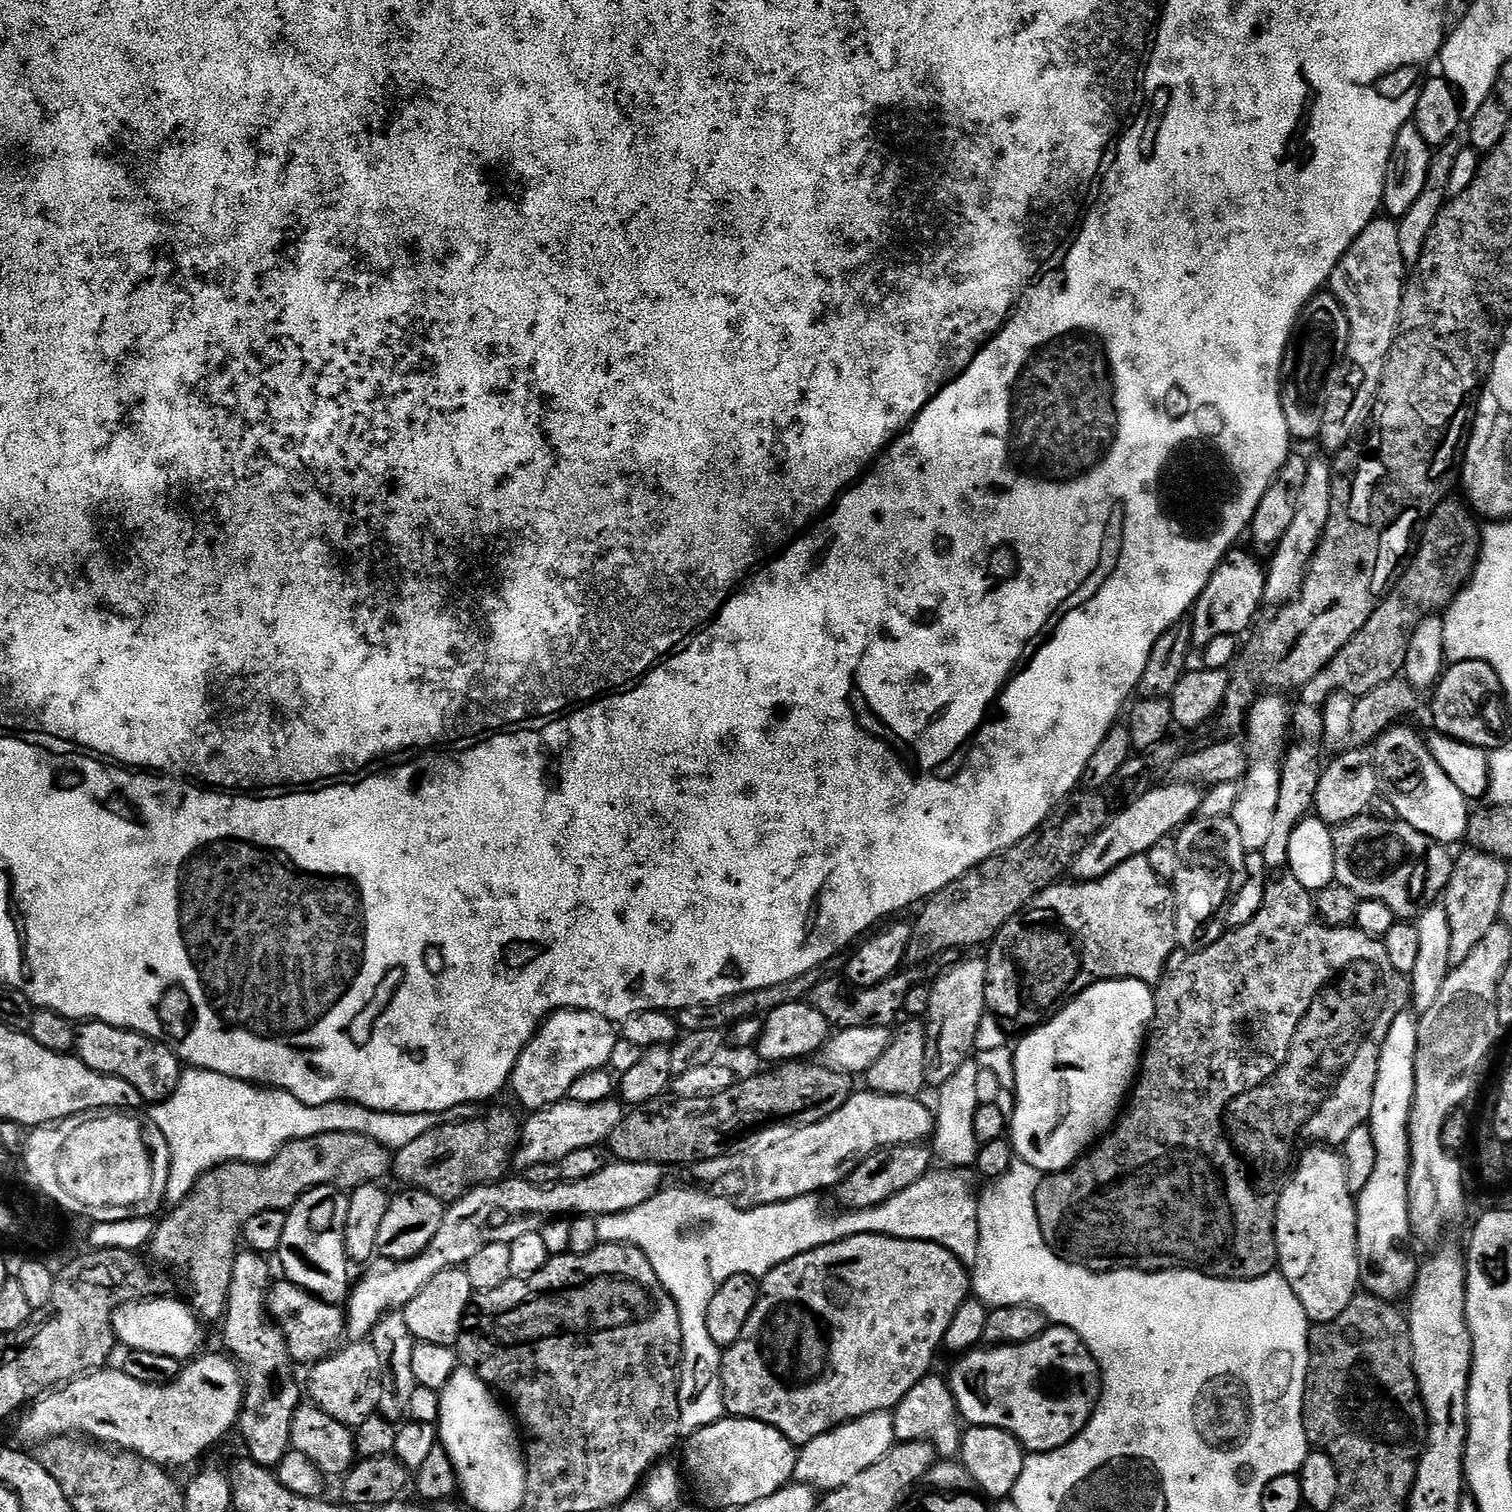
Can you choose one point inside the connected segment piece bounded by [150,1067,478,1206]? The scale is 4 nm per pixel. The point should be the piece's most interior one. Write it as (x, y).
(209, 1120)

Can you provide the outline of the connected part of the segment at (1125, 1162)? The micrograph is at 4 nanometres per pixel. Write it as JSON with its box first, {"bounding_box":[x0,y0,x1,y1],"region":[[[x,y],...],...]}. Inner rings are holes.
{"bounding_box":[1036,498,1482,1280],"region":[[[1449,498],[1440,501],[1437,508],[1433,508],[1432,513],[1423,521],[1422,531],[1418,536],[1418,544],[1420,540],[1420,549],[1407,561],[1406,567],[1399,573],[1398,579],[1389,587],[1385,597],[1380,601],[1380,605],[1374,610],[1374,614],[1370,614],[1370,622],[1366,622],[1366,626],[1362,626],[1362,630],[1358,630],[1358,634],[1354,634],[1354,638],[1350,638],[1350,642],[1346,642],[1346,646],[1342,646],[1342,650],[1338,650],[1338,654],[1334,654],[1334,658],[1322,671],[1314,674],[1314,678],[1310,683],[1304,685],[1299,689],[1298,696],[1300,696],[1300,712],[1299,708],[1293,711],[1292,722],[1290,725],[1291,731],[1294,733],[1294,739],[1287,745],[1284,753],[1284,759],[1280,766],[1280,785],[1278,786],[1278,806],[1274,810],[1274,823],[1270,826],[1270,838],[1266,841],[1264,847],[1264,866],[1265,869],[1272,870],[1272,868],[1281,868],[1281,872],[1276,877],[1269,879],[1263,885],[1264,901],[1260,904],[1260,909],[1252,916],[1252,921],[1249,924],[1244,924],[1241,928],[1225,931],[1224,937],[1218,942],[1214,942],[1214,946],[1204,948],[1200,952],[1186,952],[1177,950],[1173,952],[1172,956],[1166,962],[1164,973],[1160,979],[1159,984],[1155,985],[1154,991],[1156,994],[1156,1009],[1154,1010],[1154,1018],[1152,1019],[1152,1026],[1148,1029],[1146,1043],[1140,1061],[1140,1070],[1136,1077],[1134,1091],[1131,1093],[1130,1099],[1127,1101],[1126,1107],[1123,1109],[1122,1115],[1119,1117],[1118,1123],[1097,1143],[1095,1146],[1088,1149],[1083,1156],[1080,1157],[1076,1163],[1072,1164],[1066,1170],[1061,1172],[1047,1173],[1041,1179],[1040,1185],[1036,1187],[1036,1213],[1038,1214],[1038,1222],[1040,1229],[1044,1235],[1044,1241],[1047,1242],[1054,1251],[1060,1253],[1065,1260],[1071,1260],[1073,1264],[1080,1264],[1083,1268],[1089,1268],[1092,1272],[1114,1272],[1118,1268],[1137,1268],[1139,1272],[1170,1272],[1174,1268],[1190,1268],[1194,1272],[1204,1272],[1208,1276],[1218,1276],[1222,1280],[1257,1280],[1263,1276],[1273,1275],[1277,1271],[1278,1261],[1276,1258],[1276,1207],[1280,1201],[1280,1195],[1284,1193],[1284,1185],[1290,1179],[1290,1173],[1293,1171],[1294,1165],[1298,1160],[1298,1152],[1296,1156],[1296,1144],[1308,1144],[1304,1146],[1343,1146],[1346,1138],[1350,1138],[1350,1133],[1353,1130],[1358,1130],[1358,1126],[1368,1124],[1372,1115],[1372,1103],[1374,1102],[1374,1086],[1378,1078],[1378,1062],[1382,1054],[1382,1042],[1386,1042],[1386,1034],[1390,1034],[1390,1026],[1394,1022],[1396,1015],[1405,1011],[1406,1005],[1410,1000],[1410,984],[1405,977],[1400,975],[1398,970],[1394,970],[1394,966],[1390,962],[1390,954],[1386,954],[1386,946],[1383,939],[1371,936],[1363,932],[1361,928],[1349,926],[1346,928],[1331,928],[1325,924],[1323,920],[1319,919],[1316,914],[1316,906],[1314,903],[1313,893],[1306,890],[1306,886],[1302,886],[1302,882],[1298,882],[1298,878],[1294,878],[1294,874],[1287,870],[1288,867],[1288,843],[1290,842],[1290,834],[1294,829],[1299,826],[1303,820],[1315,809],[1316,807],[1316,791],[1318,790],[1318,782],[1320,781],[1320,773],[1322,771],[1322,759],[1320,760],[1320,752],[1324,748],[1324,704],[1330,698],[1330,694],[1335,692],[1345,692],[1350,694],[1353,698],[1359,698],[1370,694],[1370,690],[1374,690],[1374,686],[1382,686],[1382,682],[1390,682],[1397,679],[1404,671],[1404,663],[1406,662],[1406,650],[1410,646],[1410,638],[1414,634],[1414,630],[1418,630],[1418,626],[1428,616],[1437,615],[1441,610],[1447,609],[1448,605],[1456,599],[1456,595],[1460,593],[1460,589],[1467,584],[1468,579],[1472,576],[1472,571],[1476,568],[1476,560],[1480,556],[1480,542],[1482,539],[1482,528],[1478,523],[1477,517],[1474,515],[1473,509],[1469,507],[1463,499],[1455,500]],[[1251,1020],[1264,1020],[1264,1052],[1247,1052],[1244,1049],[1244,1024],[1248,1024]],[[1311,1040],[1320,1040],[1320,1068],[1308,1068],[1308,1064],[1304,1061],[1304,1052],[1308,1052],[1312,1048]]]}

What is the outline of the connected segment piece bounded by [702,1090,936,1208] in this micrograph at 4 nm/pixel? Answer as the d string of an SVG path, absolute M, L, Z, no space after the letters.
M857 1091L844 1103L842 1110L834 1110L830 1118L793 1127L789 1136L766 1145L761 1152L749 1151L743 1158L735 1155L703 1161L704 1176L708 1180L720 1180L737 1172L744 1179L744 1189L738 1200L749 1208L814 1196L823 1193L823 1188L835 1189L865 1158L881 1148L918 1144L933 1135L936 1118L933 1109L927 1108L922 1101L911 1096L884 1097L877 1092Z

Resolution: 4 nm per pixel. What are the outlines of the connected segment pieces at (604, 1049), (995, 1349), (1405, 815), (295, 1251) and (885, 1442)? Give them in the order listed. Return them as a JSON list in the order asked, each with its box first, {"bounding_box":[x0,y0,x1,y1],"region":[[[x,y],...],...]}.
[{"bounding_box":[510,1008,617,1113],"region":[[[562,1008],[558,1012],[553,1012],[532,1035],[532,1041],[522,1050],[512,1071],[510,1092],[516,1095],[516,1100],[522,1107],[528,1108],[529,1113],[541,1112],[544,1108],[554,1106],[567,1097],[570,1086],[574,1086],[574,1082],[578,1082],[582,1074],[590,1074],[599,1068],[608,1068],[610,1054],[614,1054],[617,1039],[617,1025],[602,1018],[602,1014],[594,1014],[581,1008]]]},{"bounding_box":[946,1326,1102,1454],"region":[[[1049,1326],[1047,1330],[1038,1338],[1034,1338],[1025,1344],[1001,1344],[999,1346],[981,1346],[973,1351],[965,1352],[959,1357],[960,1360],[952,1368],[952,1373],[947,1373],[946,1379],[952,1389],[952,1397],[956,1399],[956,1411],[969,1425],[981,1428],[990,1426],[991,1428],[1001,1428],[1006,1430],[1029,1453],[1039,1454],[1042,1452],[1053,1452],[1062,1446],[1069,1444],[1083,1428],[1088,1425],[1090,1418],[1094,1414],[1097,1404],[1100,1402],[1100,1390],[1102,1381],[1100,1379],[1100,1367],[1096,1364],[1096,1359],[1090,1354],[1088,1347],[1074,1334],[1074,1330],[1061,1328],[1059,1326]]]},{"bounding_box":[1374,726,1470,846],"region":[[[1404,726],[1389,728],[1374,744],[1374,763],[1383,788],[1382,795],[1394,802],[1396,815],[1404,823],[1440,844],[1453,846],[1465,839],[1470,801],[1458,786],[1454,786],[1454,782],[1450,782],[1450,778],[1446,778],[1446,774],[1442,774],[1442,766],[1434,762],[1422,736],[1400,727]]]},{"bounding_box":[278,1184,350,1304],"region":[[[331,1184],[302,1194],[293,1208],[286,1213],[286,1230],[282,1230],[282,1242],[278,1259],[283,1279],[297,1284],[302,1290],[314,1294],[327,1304],[340,1304],[349,1295],[348,1268],[350,1261],[344,1249],[346,1210],[349,1193]]]},{"bounding_box":[795,1412,897,1494],"region":[[[875,1412],[857,1420],[849,1420],[831,1428],[826,1434],[814,1438],[799,1449],[796,1457],[795,1483],[809,1484],[811,1488],[827,1494],[836,1488],[846,1486],[850,1478],[862,1474],[862,1470],[870,1470],[878,1458],[882,1458],[897,1443],[894,1434],[892,1412]]]}]

